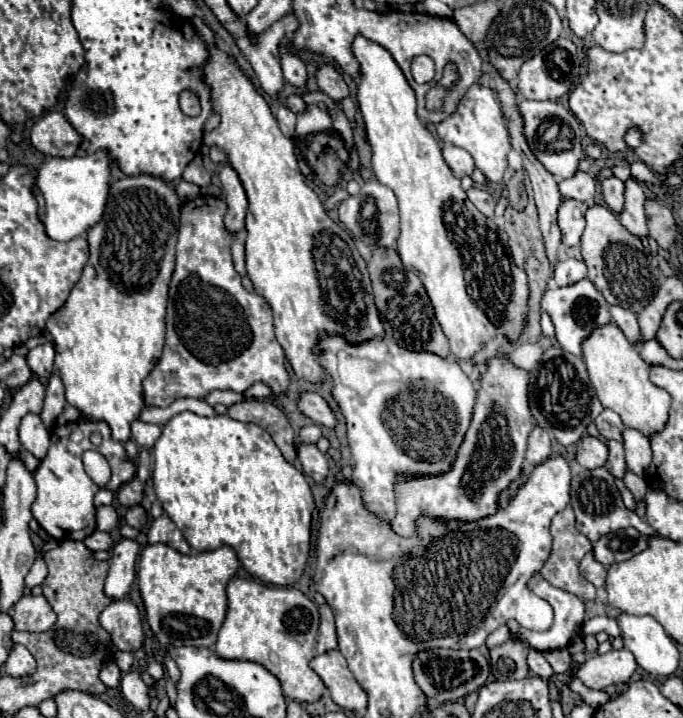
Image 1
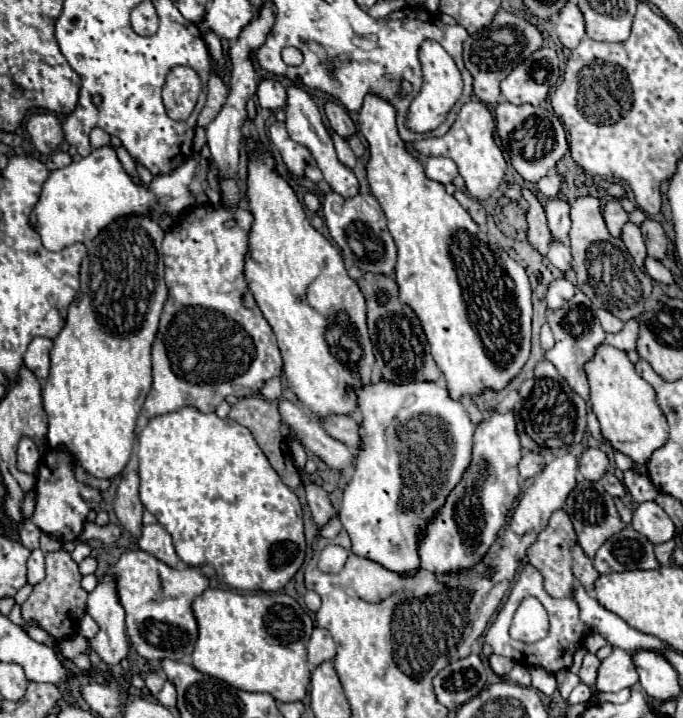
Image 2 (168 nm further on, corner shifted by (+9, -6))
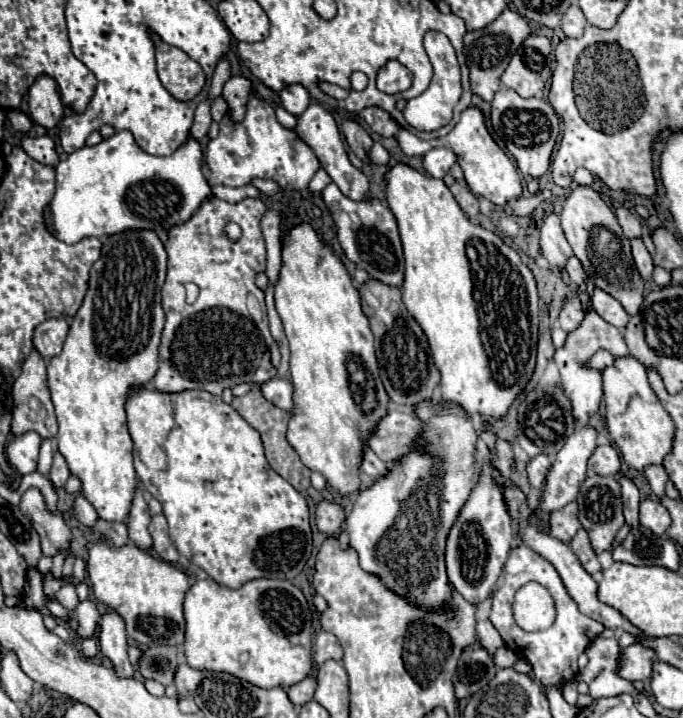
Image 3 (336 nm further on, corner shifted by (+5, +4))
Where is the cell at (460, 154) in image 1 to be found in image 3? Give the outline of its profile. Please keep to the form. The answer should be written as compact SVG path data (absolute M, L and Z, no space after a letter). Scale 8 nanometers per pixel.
M444 147L432 149L422 157L422 165L424 165L426 175L430 175L434 179L442 179L454 163L456 163L454 153L450 149L444 149Z

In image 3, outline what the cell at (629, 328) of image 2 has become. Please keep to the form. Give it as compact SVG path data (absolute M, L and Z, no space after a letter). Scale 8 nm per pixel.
M604 349L594 353L594 357L590 357L590 361L586 361L586 365L590 365L590 369L598 369L598 371L610 367L612 363L614 363L614 357L608 351L604 351Z

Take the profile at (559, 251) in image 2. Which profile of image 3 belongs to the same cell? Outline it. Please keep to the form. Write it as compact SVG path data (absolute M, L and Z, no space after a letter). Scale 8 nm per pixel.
M570 257L570 259L568 259L566 271L568 271L572 283L576 283L576 285L582 285L582 283L584 283L586 273L584 273L584 269L582 269L582 265L580 265L580 261L578 261L576 257Z

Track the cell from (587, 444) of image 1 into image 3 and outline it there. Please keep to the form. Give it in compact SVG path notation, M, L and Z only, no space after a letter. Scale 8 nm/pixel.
M598 445L594 455L588 461L590 469L598 475L616 475L620 471L620 455L618 449L612 445Z

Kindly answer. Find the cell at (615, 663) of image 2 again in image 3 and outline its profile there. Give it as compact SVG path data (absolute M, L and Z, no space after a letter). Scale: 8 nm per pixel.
M640 643L626 647L620 659L620 677L626 677L628 681L648 681L654 661L658 661L658 657L650 647Z

